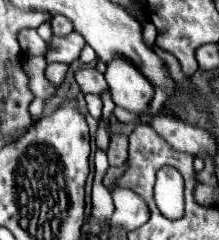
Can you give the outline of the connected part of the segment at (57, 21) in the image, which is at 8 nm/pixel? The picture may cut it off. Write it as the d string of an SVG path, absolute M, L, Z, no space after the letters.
M54 16L52 18L52 30L54 30L54 36L66 36L68 32L72 32L72 22L64 16Z

